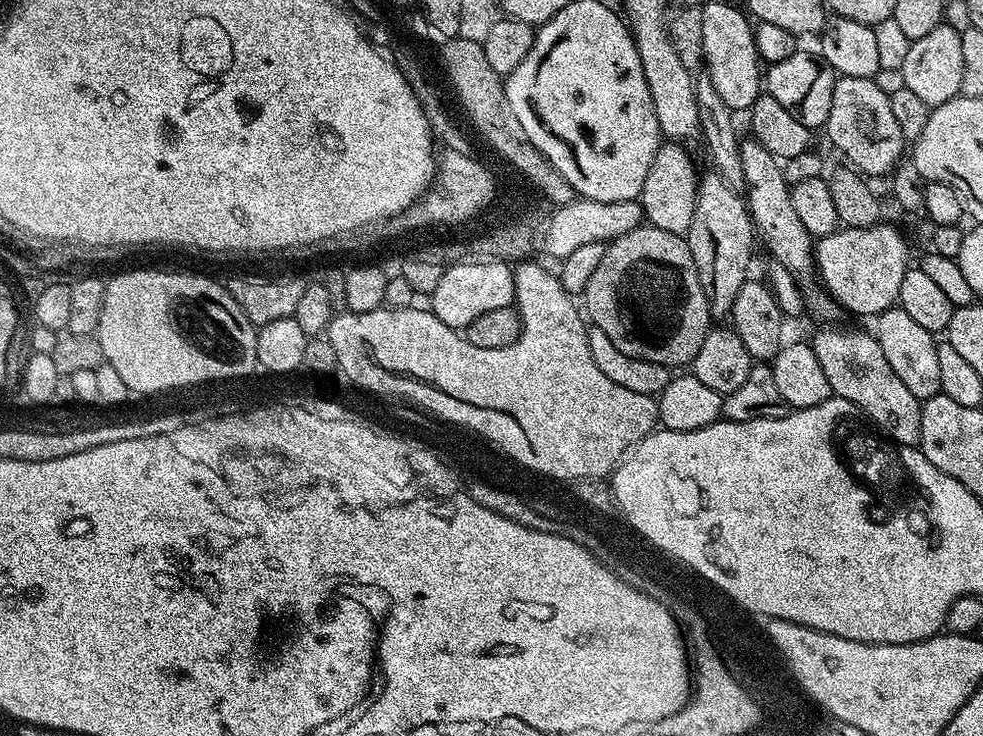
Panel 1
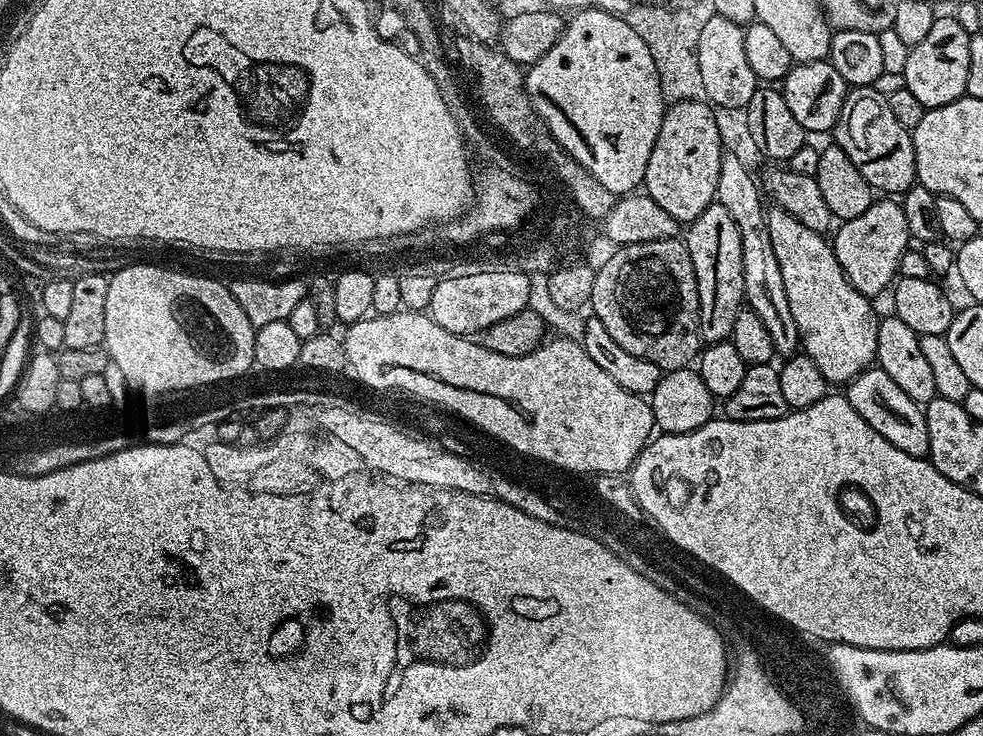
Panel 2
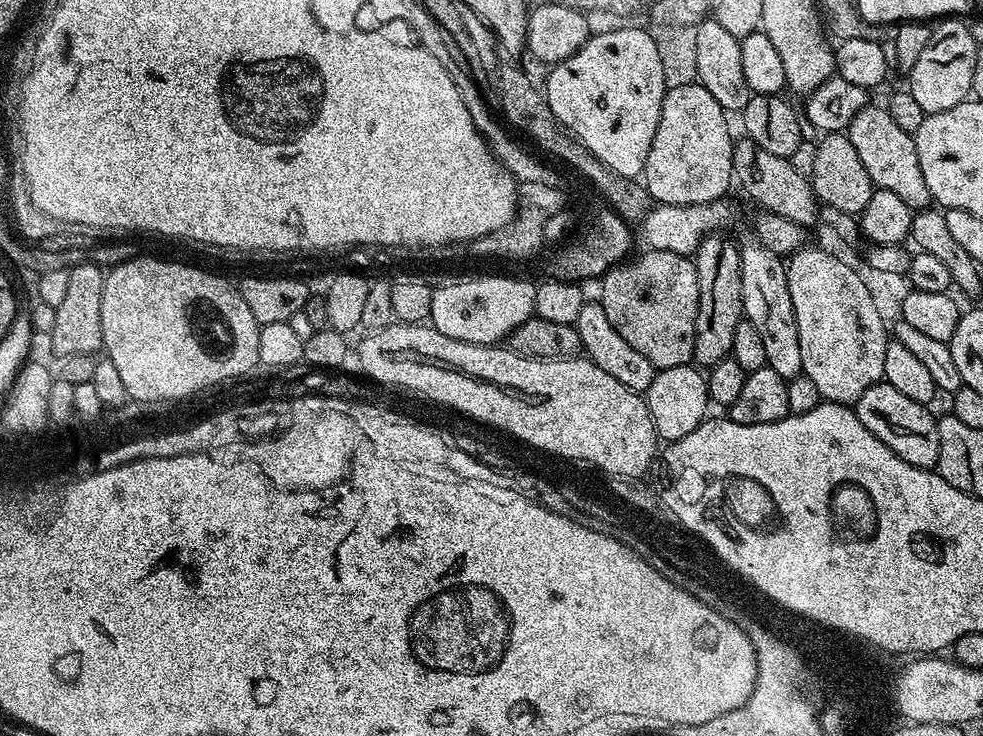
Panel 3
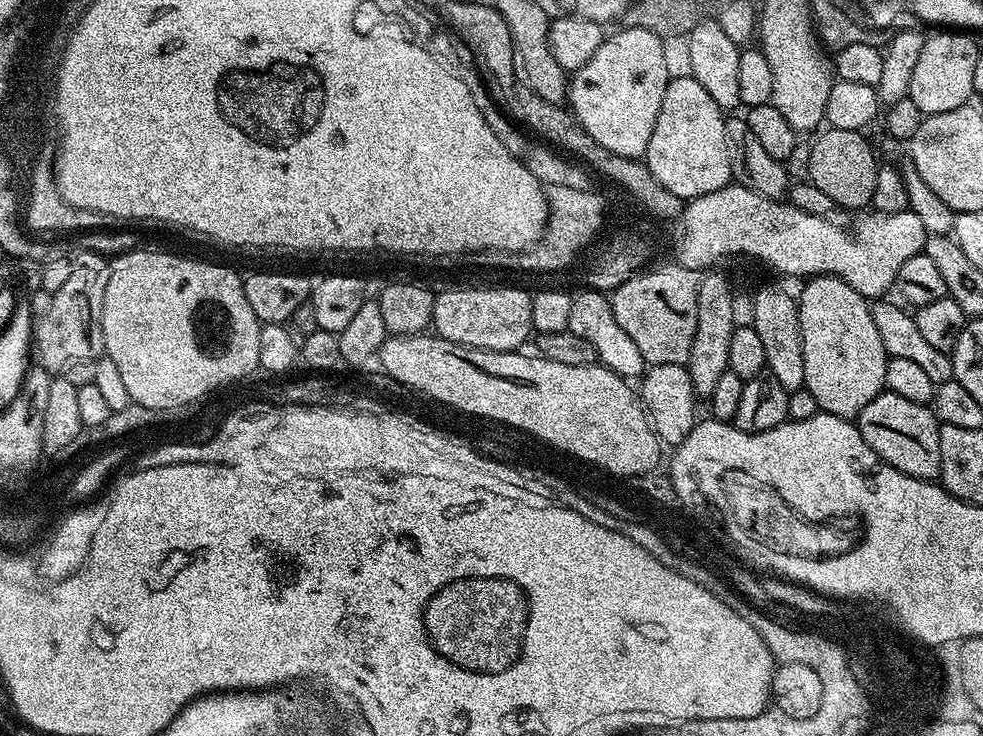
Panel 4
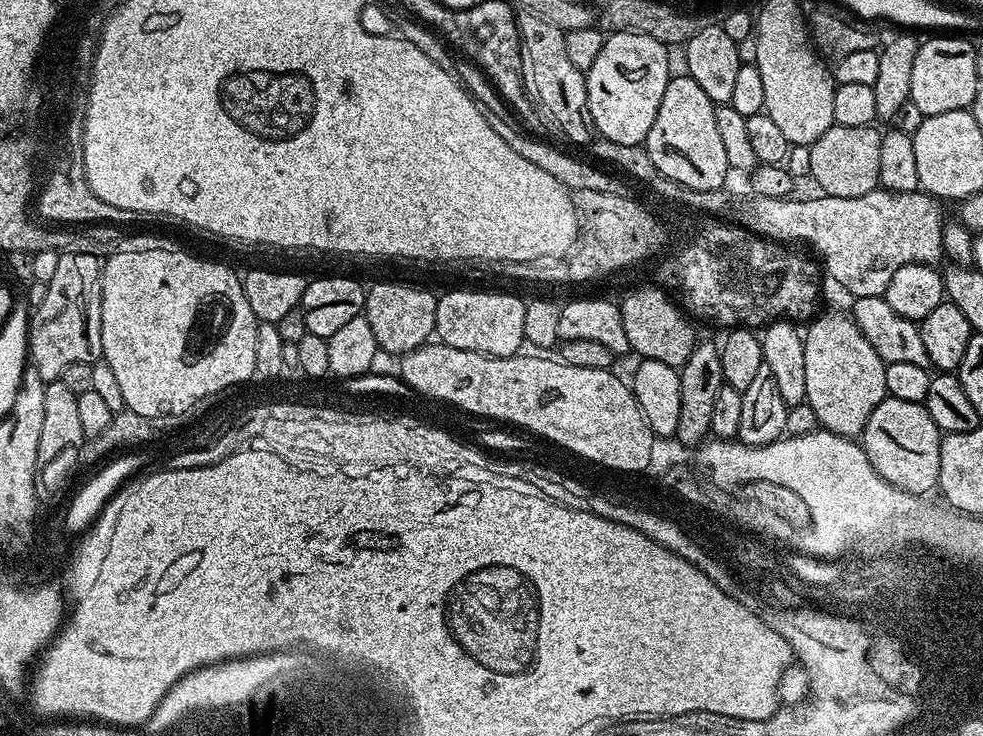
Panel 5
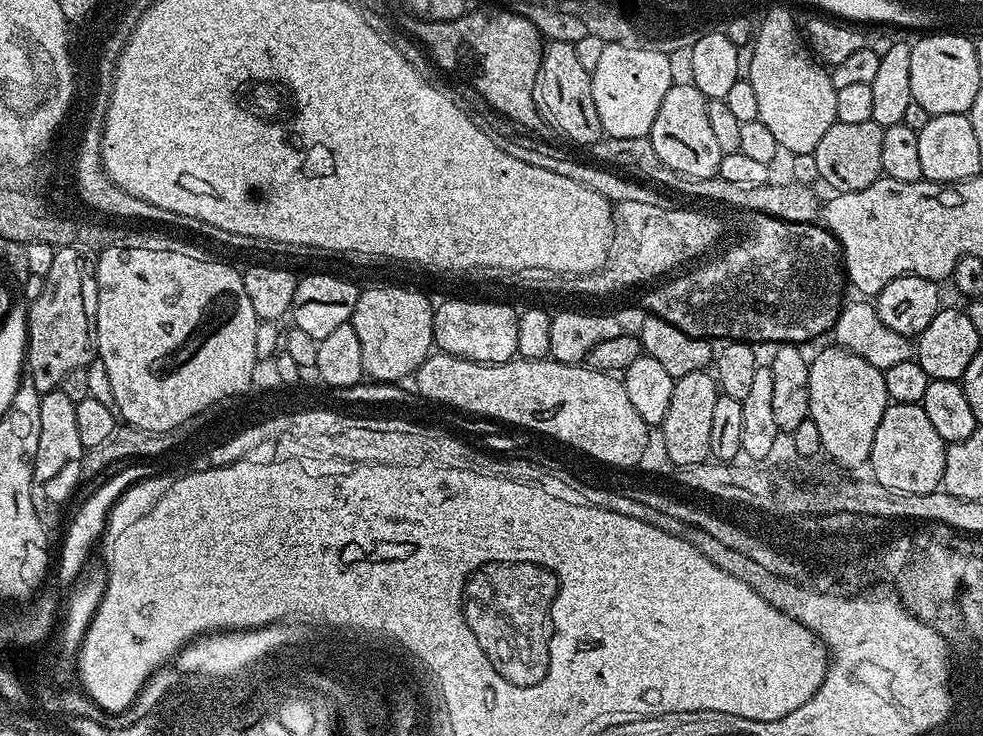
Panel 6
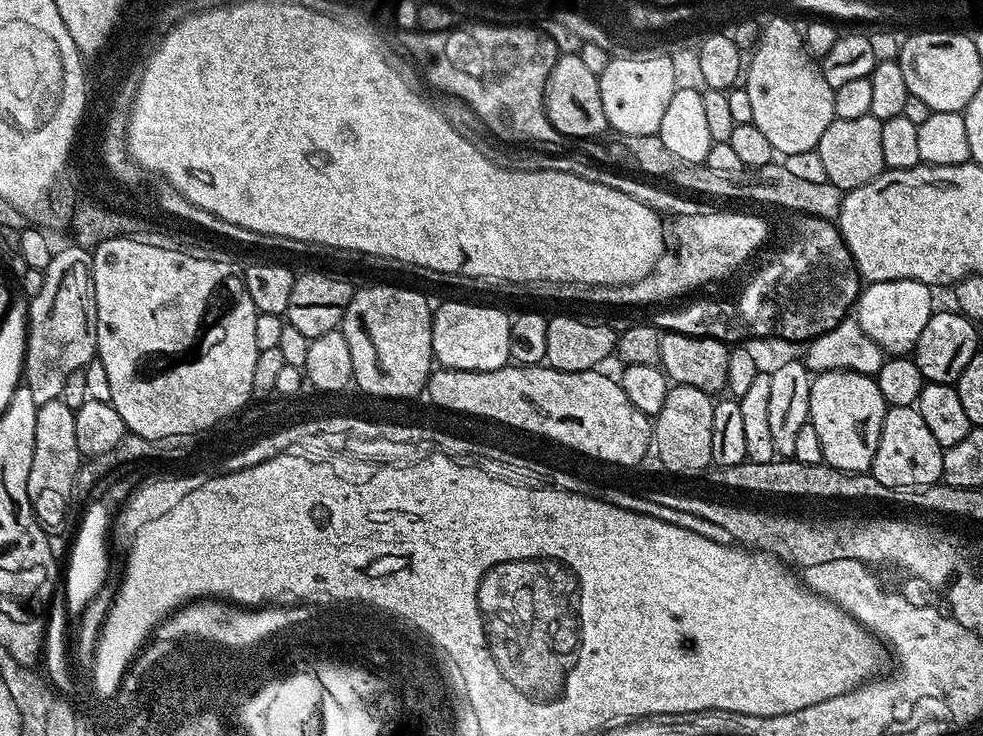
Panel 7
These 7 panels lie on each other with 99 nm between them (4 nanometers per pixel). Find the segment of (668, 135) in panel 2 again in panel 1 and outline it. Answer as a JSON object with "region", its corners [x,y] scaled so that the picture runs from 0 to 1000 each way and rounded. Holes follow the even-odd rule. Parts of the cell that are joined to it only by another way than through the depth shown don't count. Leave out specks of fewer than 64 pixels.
{"region":[[[675,193],[665,209],[665,220],[661,220],[661,231],[657,235],[657,247],[653,247],[653,258],[649,268],[654,298],[662,308],[669,313],[682,313],[682,318],[696,321],[702,313],[702,300],[706,298],[706,280],[712,251],[712,239],[708,234],[708,223],[692,193]]]}

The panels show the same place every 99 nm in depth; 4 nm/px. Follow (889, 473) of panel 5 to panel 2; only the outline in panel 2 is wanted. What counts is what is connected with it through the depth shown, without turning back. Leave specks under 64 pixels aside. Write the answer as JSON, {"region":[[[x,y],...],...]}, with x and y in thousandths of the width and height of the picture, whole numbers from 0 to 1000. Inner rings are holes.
{"region":[[[894,497],[882,500],[861,523],[861,537],[865,552],[869,552],[869,557],[873,557],[873,563],[877,563],[877,568],[881,568],[881,573],[885,573],[885,579],[889,579],[889,584],[893,584],[893,590],[901,595],[901,601],[905,601],[914,611],[922,611],[922,617],[927,620],[943,621],[946,590],[942,584],[940,556],[911,523],[909,514],[905,514],[901,503]]]}

